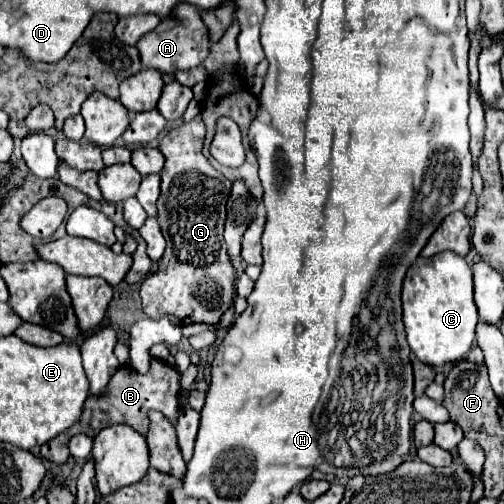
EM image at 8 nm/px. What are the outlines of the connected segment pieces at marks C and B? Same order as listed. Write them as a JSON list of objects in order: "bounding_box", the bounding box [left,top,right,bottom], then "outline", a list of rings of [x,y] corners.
[{"bounding_box":[403,252,477,366],"outline":[[[441,252],[411,264],[403,284],[403,322],[411,350],[429,366],[443,366],[465,358],[475,342],[477,308],[473,304],[473,272],[465,258]]]},{"bounding_box":[41,360,181,464],"outline":[[[151,360],[151,366],[145,374],[137,374],[131,366],[121,366],[111,384],[109,384],[109,396],[101,396],[101,400],[93,400],[87,398],[83,414],[79,418],[79,422],[75,422],[71,428],[67,428],[65,432],[61,432],[59,436],[55,436],[53,440],[49,440],[47,444],[41,446],[41,456],[53,464],[63,464],[69,458],[69,450],[67,444],[73,436],[77,434],[87,434],[89,438],[95,438],[103,428],[113,426],[113,424],[129,424],[131,428],[135,428],[139,434],[147,436],[149,430],[149,412],[151,410],[159,410],[165,414],[165,418],[169,418],[171,424],[177,424],[177,418],[181,414],[181,404],[179,404],[179,394],[181,394],[181,374],[165,362],[165,360]]]}]

